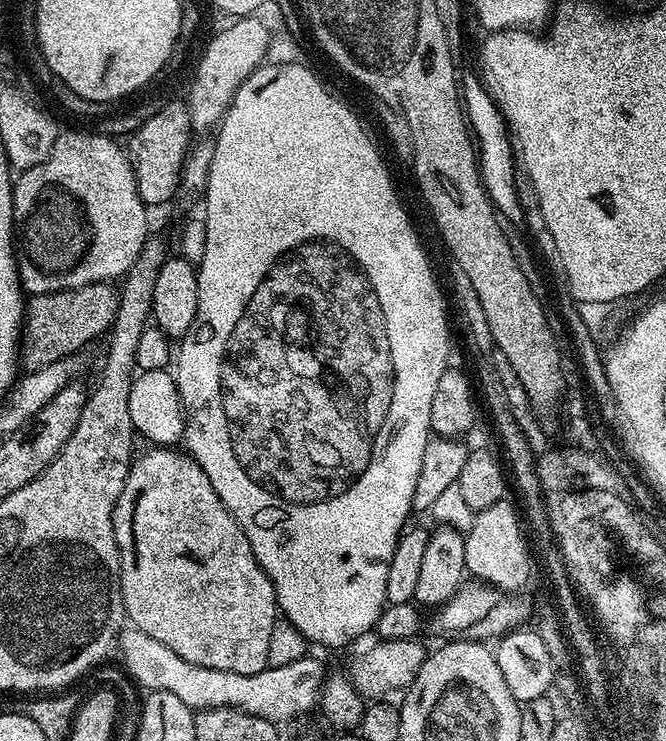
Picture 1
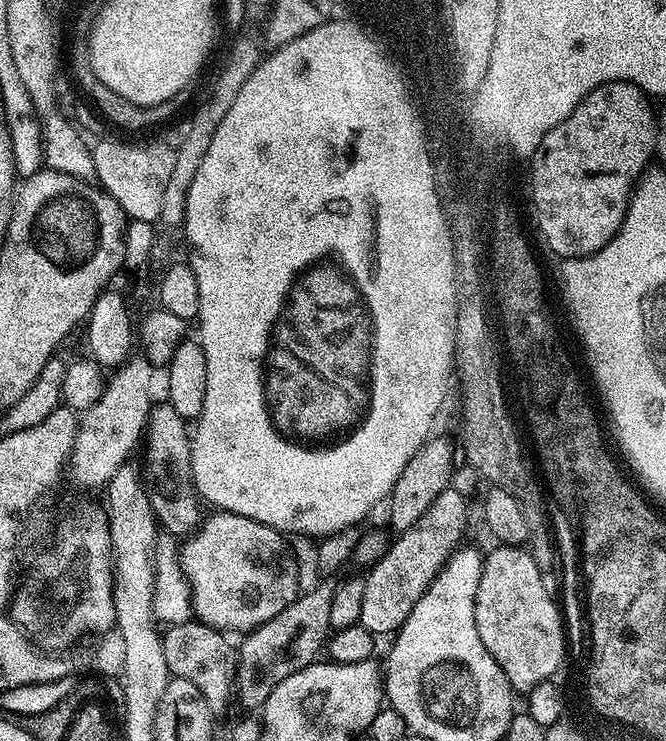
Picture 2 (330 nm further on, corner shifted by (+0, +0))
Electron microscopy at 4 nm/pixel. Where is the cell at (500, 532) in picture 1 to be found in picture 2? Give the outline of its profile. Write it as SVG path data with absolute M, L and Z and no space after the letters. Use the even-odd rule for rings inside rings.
M500 544L492 553L484 556L484 565L478 578L474 602L474 622L478 630L478 638L482 638L482 646L490 650L494 662L502 666L513 689L521 694L531 692L532 688L542 683L543 680L552 680L555 672L560 668L560 663L566 660L563 650L566 635L562 608L557 601L556 604L552 601L551 594L544 588L547 588L546 582L527 547Z

